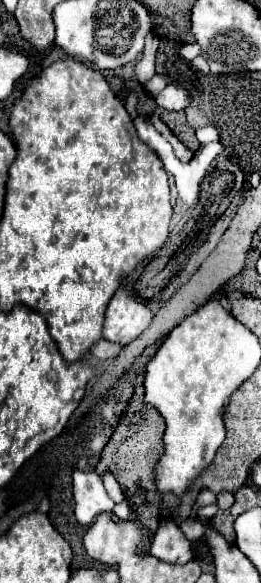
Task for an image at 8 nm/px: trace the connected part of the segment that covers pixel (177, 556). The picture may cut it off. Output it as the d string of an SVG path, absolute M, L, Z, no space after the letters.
M172 521L160 523L150 545L150 553L166 563L176 563L176 565L186 565L193 558L190 541Z

